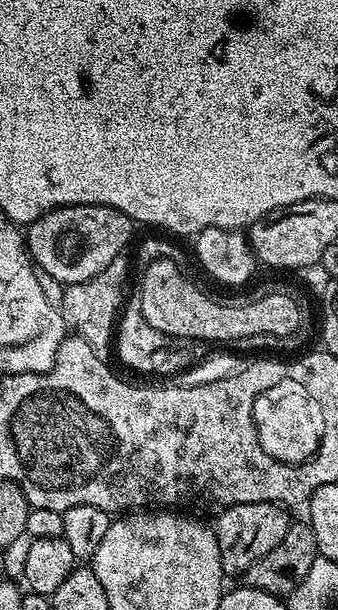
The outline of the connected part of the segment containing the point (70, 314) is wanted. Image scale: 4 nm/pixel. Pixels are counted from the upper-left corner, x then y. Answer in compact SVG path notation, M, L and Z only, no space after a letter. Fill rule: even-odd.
M120 256L116 260L112 260L112 264L108 264L108 268L104 268L96 276L63 289L60 309L67 327L77 337L83 338L96 352L96 356L100 356L103 360L109 359L109 354L111 357L112 347L116 342L118 319L128 298L126 273L129 270L130 266L125 262L125 257Z

